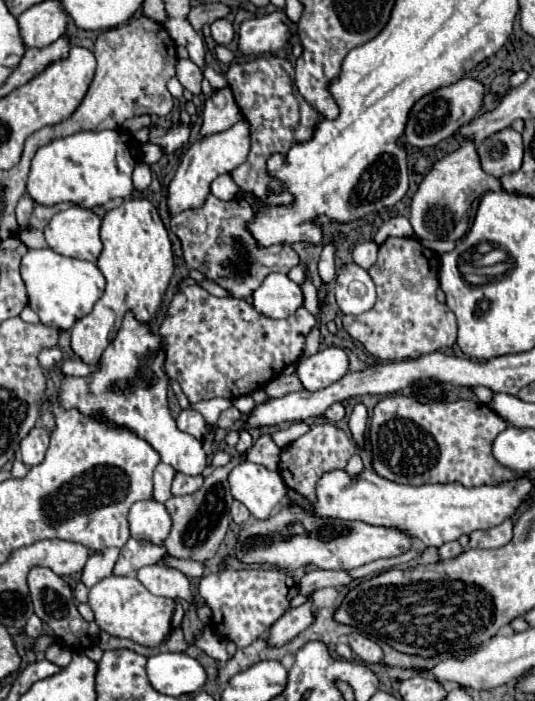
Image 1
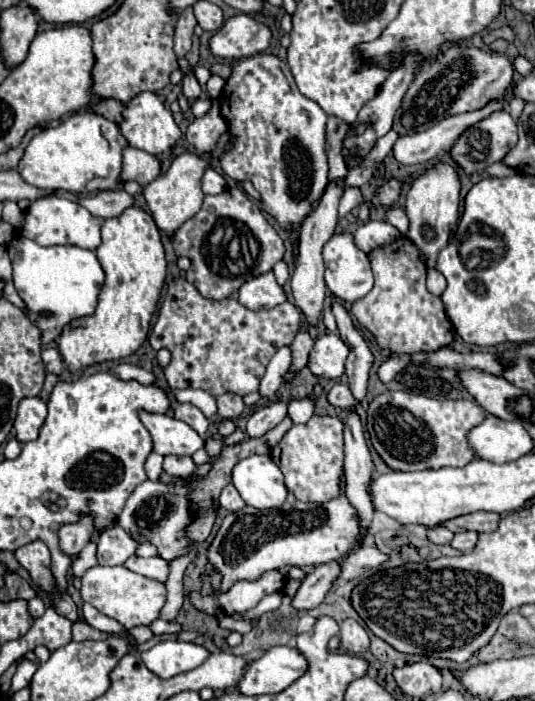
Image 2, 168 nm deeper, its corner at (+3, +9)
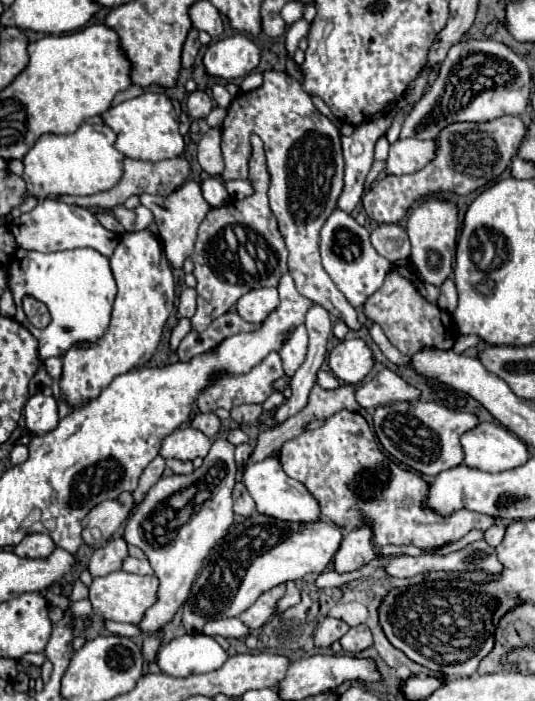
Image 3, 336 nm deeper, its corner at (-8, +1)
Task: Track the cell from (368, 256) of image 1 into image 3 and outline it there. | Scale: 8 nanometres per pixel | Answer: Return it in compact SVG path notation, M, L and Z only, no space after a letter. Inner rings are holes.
M381 224L371 232L371 244L389 262L409 258L411 244L407 232L399 224Z

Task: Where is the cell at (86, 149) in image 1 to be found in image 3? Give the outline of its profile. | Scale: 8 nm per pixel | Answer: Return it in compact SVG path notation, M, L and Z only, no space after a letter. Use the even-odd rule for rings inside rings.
M81 124L73 134L43 134L23 158L27 192L35 198L49 196L91 196L105 192L123 176L125 156L115 150L115 134L105 124Z

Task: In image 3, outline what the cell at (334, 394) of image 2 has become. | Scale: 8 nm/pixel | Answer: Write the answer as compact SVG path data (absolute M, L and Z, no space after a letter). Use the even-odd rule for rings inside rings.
M381 370L371 382L357 388L357 402L363 408L375 408L389 402L403 402L403 400L419 400L421 390L407 384L401 376L391 370Z

